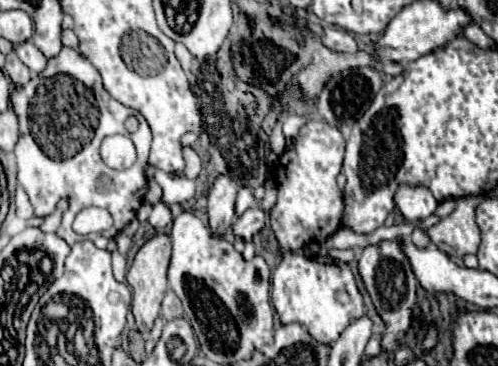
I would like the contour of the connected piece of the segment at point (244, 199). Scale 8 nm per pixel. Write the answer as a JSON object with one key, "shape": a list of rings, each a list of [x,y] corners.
{"shape":[[[243,187],[239,193],[237,193],[237,203],[235,203],[235,215],[237,217],[241,217],[249,207],[253,207],[255,205],[255,199],[253,199],[253,193],[247,189],[247,187]]]}

